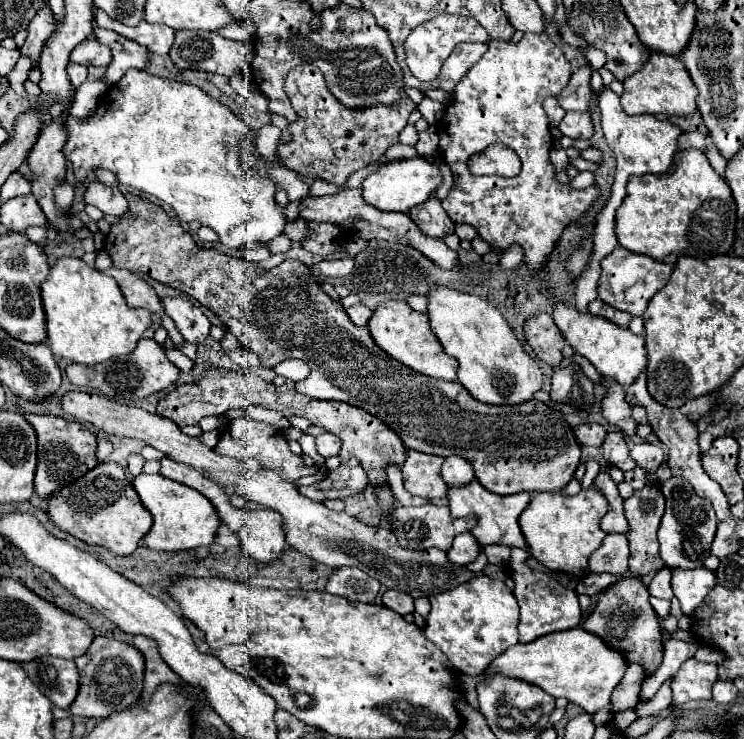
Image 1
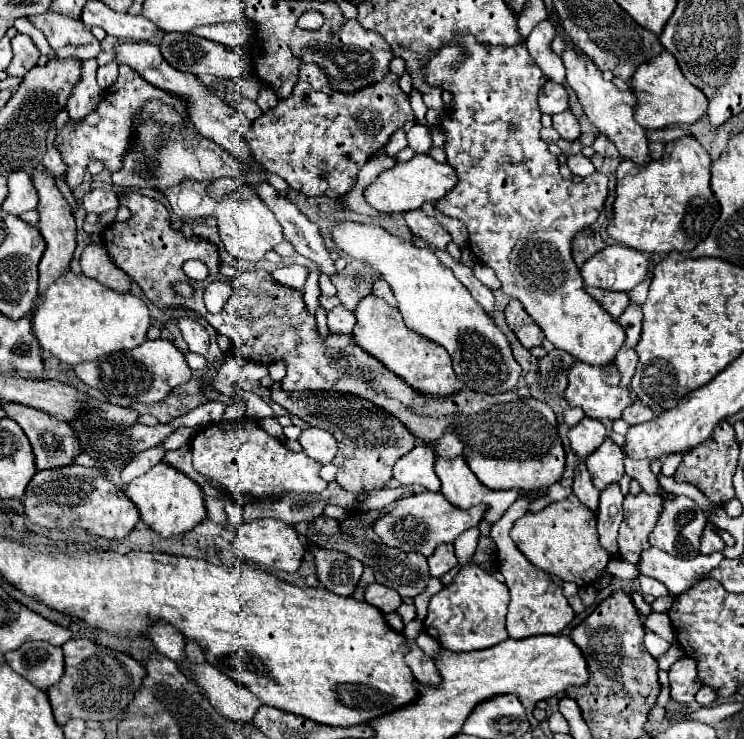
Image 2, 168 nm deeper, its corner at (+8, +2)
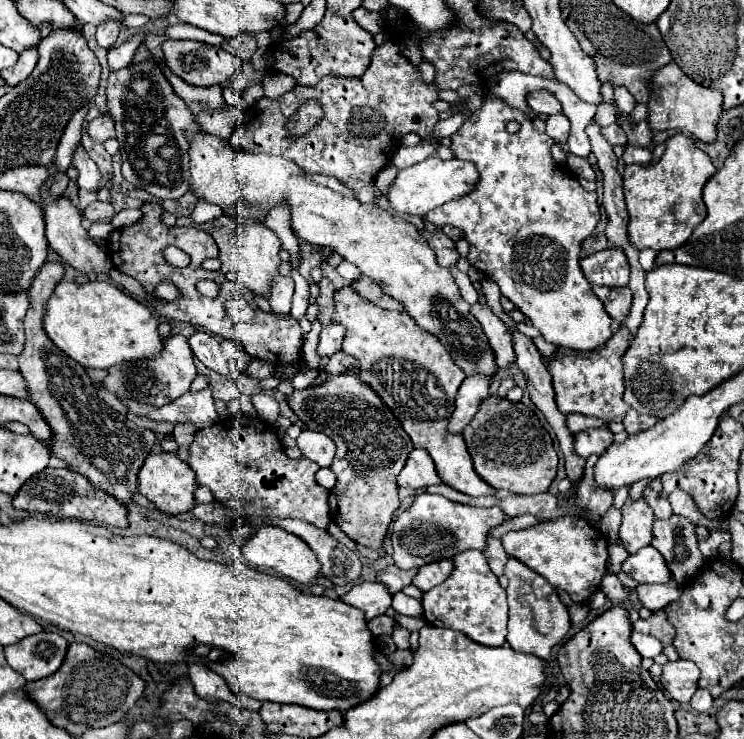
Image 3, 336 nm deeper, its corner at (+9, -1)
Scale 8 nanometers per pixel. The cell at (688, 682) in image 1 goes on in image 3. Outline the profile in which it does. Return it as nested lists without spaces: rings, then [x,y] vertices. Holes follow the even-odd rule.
[[[679,658],[677,662],[667,662],[663,666],[663,676],[661,676],[661,686],[667,690],[667,696],[679,704],[689,704],[691,696],[699,682],[699,668],[689,662]]]

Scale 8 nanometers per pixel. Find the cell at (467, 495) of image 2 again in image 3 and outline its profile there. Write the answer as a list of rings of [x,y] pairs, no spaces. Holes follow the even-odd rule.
[[[349,286],[337,290],[333,322],[347,328],[343,352],[357,360],[361,370],[359,378],[369,382],[369,386],[401,420],[413,446],[429,452],[443,484],[473,498],[489,494],[495,496],[495,488],[483,482],[473,470],[463,436],[453,436],[447,432],[457,388],[465,380],[465,374],[453,364],[449,350],[435,336],[429,336],[429,332],[417,328],[405,312],[373,306]]]

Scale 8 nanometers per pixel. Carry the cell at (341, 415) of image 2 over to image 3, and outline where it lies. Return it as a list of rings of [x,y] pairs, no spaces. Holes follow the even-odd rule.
[[[353,374],[295,390],[287,396],[287,404],[309,430],[327,434],[337,446],[331,464],[331,470],[337,474],[337,484],[329,494],[331,520],[357,544],[379,550],[393,512],[399,508],[395,478],[413,450],[413,442],[401,422],[383,404],[381,396]]]

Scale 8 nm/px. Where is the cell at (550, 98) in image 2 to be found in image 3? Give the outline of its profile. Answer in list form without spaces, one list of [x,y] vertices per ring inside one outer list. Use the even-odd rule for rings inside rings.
[[[537,90],[537,92],[531,92],[527,94],[527,104],[529,108],[535,112],[535,114],[559,114],[561,112],[561,104],[559,100],[547,92],[547,90]]]

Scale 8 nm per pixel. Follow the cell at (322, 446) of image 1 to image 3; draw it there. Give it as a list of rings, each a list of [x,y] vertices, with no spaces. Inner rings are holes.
[[[303,430],[297,438],[297,446],[305,458],[317,462],[319,466],[331,466],[335,456],[335,442],[329,436],[313,430]]]

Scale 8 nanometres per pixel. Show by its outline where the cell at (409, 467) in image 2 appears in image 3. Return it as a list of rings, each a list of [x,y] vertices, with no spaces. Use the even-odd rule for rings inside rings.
[[[413,450],[403,466],[403,470],[397,476],[397,484],[403,488],[425,488],[439,484],[439,476],[435,472],[435,464],[431,456],[425,450]]]

